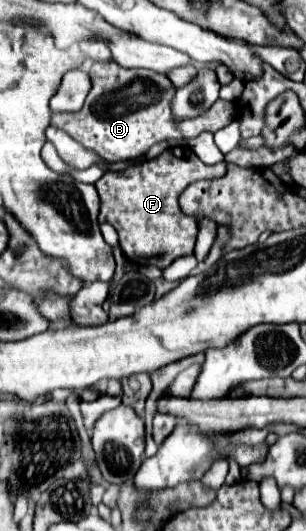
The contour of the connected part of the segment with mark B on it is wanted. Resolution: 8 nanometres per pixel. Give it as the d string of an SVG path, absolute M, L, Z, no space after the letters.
M108 59L94 61L88 75L94 77L94 83L84 107L76 113L56 113L52 125L64 129L72 139L96 151L106 161L138 159L144 157L154 143L194 139L204 131L216 133L234 119L234 103L218 99L200 117L176 121L172 117L172 97L176 87L172 89L172 81L166 75L148 69L126 69Z

